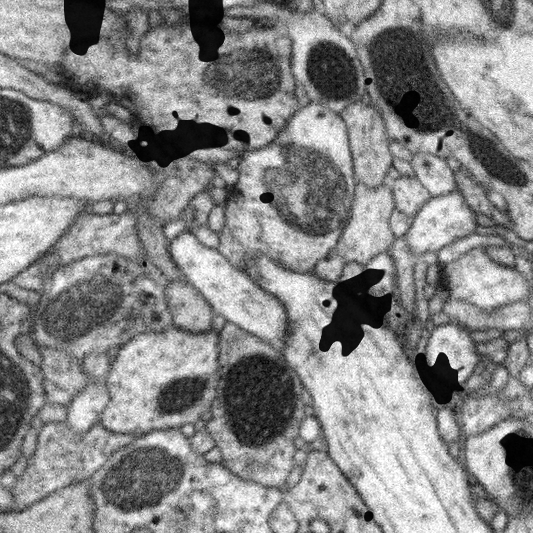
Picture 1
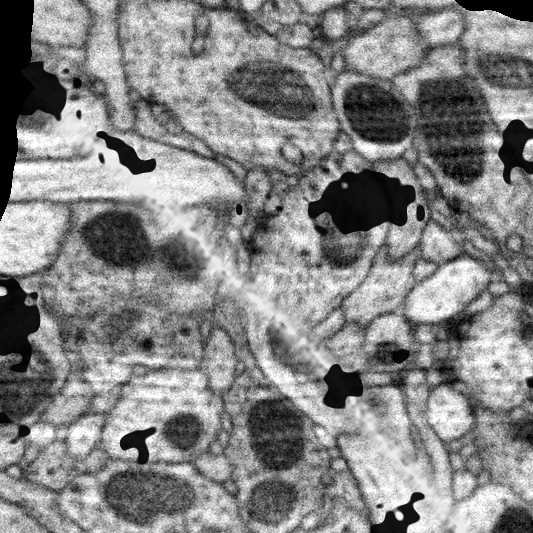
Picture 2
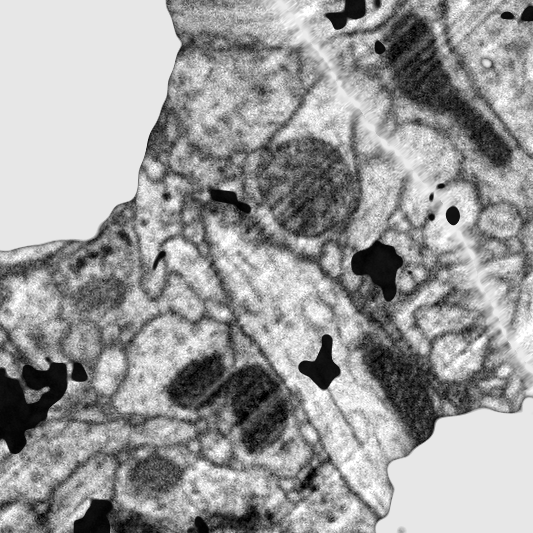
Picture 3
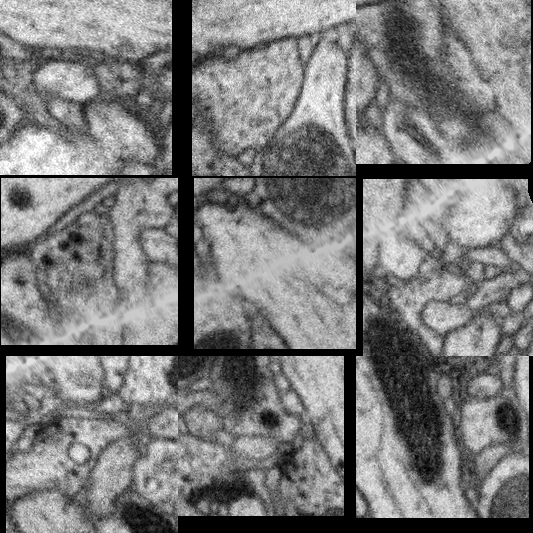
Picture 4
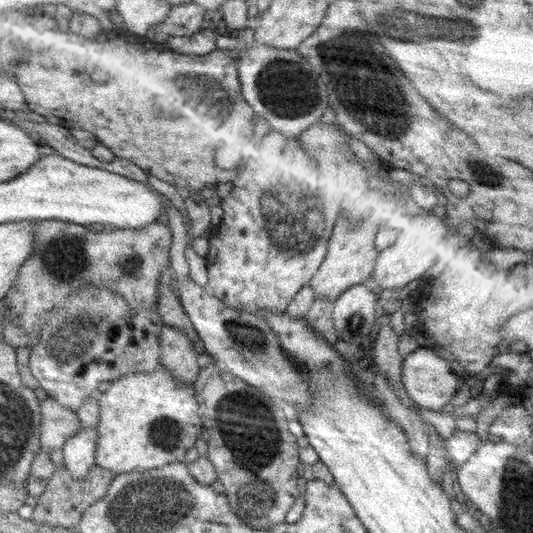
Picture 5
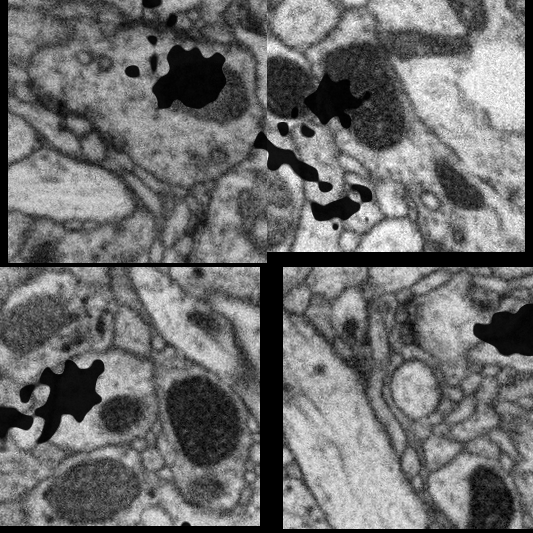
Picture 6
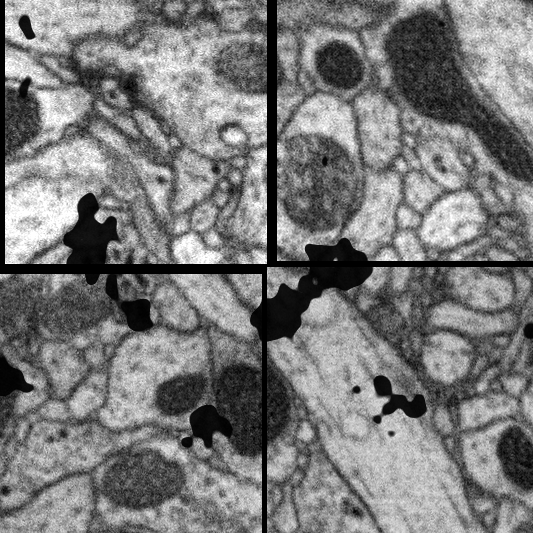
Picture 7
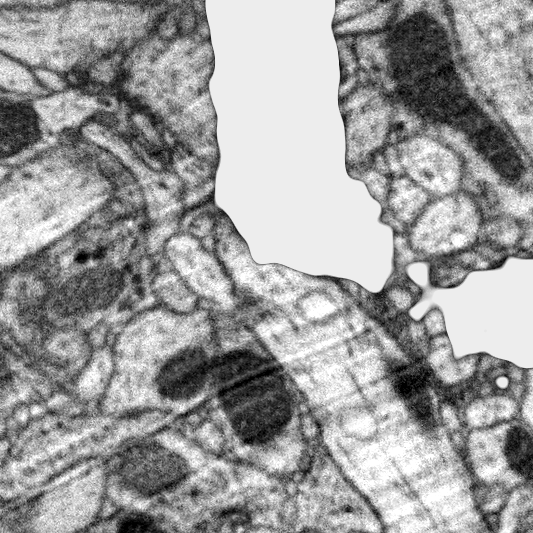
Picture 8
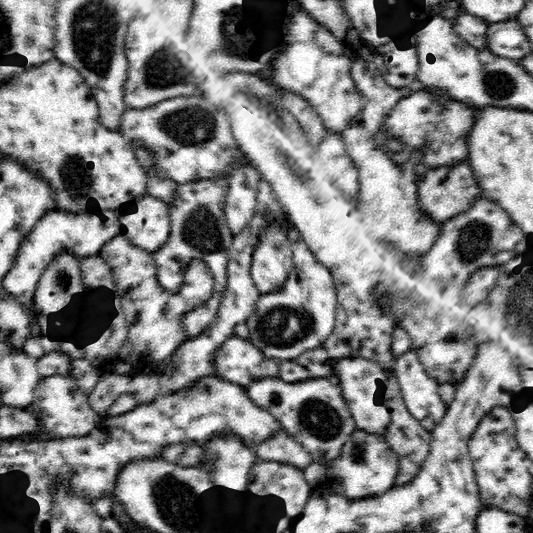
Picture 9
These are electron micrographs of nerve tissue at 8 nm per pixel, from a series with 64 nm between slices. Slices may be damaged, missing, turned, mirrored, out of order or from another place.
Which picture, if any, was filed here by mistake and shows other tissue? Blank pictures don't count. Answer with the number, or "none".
9

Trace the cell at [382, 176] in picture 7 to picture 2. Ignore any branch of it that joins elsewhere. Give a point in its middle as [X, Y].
[384, 291]

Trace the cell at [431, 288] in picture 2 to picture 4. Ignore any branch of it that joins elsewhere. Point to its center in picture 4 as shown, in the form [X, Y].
[486, 215]

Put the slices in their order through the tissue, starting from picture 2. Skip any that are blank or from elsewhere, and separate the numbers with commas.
2, 5, 6, 1, 7, 8, 3, 4

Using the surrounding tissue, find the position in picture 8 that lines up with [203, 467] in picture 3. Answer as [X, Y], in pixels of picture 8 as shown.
[201, 459]

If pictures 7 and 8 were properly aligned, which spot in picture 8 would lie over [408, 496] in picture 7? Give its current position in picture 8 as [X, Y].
[412, 497]

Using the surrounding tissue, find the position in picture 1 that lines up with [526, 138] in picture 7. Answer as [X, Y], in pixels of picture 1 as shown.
[507, 144]

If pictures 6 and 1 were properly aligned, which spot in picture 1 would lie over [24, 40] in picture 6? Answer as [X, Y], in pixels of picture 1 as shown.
[51, 29]

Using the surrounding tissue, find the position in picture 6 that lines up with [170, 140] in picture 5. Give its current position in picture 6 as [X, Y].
[167, 131]

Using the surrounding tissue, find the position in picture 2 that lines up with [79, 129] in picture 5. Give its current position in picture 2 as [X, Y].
[160, 101]

